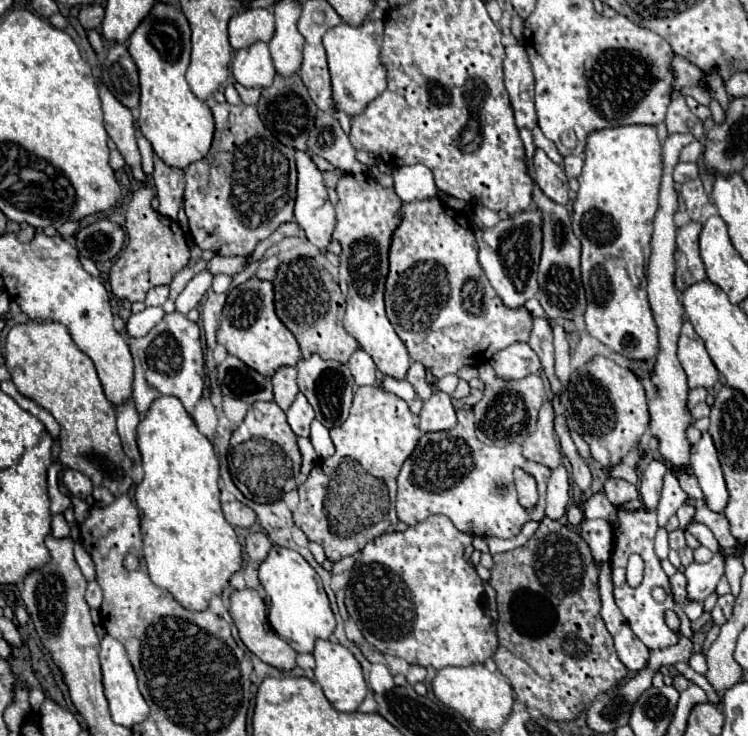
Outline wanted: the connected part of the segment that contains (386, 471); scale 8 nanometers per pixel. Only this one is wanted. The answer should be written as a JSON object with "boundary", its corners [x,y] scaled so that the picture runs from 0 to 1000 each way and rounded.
{"boundary":[[[505,526],[473,529],[473,545],[465,569],[441,586],[449,615],[417,635],[409,654],[398,662],[401,686],[393,694],[393,711],[409,724],[414,735],[422,735],[433,743],[441,762],[452,762],[465,754],[476,757],[492,735],[529,719],[529,648],[537,629],[551,618],[561,594],[564,586],[559,580],[559,564],[545,556],[543,545]]]}

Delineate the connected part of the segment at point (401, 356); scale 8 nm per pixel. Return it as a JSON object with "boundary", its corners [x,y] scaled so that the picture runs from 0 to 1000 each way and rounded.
{"boundary":[[[465,235],[460,238],[449,251],[455,273],[449,276],[449,311],[444,317],[444,327],[452,327],[457,333],[455,349],[455,379],[463,379],[463,431],[460,431],[460,447],[481,466],[481,471],[500,488],[503,499],[513,510],[524,510],[529,515],[540,515],[543,504],[548,499],[548,482],[540,471],[537,461],[529,455],[524,439],[516,431],[513,423],[513,382],[519,376],[519,338],[524,330],[524,317],[529,314],[529,306],[535,306],[535,284],[537,273],[529,268],[527,254],[511,254],[503,249],[503,243],[492,235]]]}

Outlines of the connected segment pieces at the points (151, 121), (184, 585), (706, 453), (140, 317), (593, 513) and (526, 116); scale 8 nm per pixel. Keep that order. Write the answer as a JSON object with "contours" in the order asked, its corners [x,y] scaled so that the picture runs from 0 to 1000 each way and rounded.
{"contours":[[[[209,1],[206,10],[201,12],[198,23],[193,23],[193,29],[174,48],[171,69],[187,99],[184,170],[187,170],[190,183],[203,194],[206,208],[227,227],[243,227],[243,230],[251,227],[257,219],[273,216],[281,202],[283,186],[286,186],[286,162],[283,162],[283,151],[278,148],[278,143],[254,124],[251,113],[246,107],[246,99],[254,86],[254,34],[251,34],[249,20],[243,18],[243,12],[238,7],[225,7],[225,4]]],[[[217,537],[203,545],[184,575],[184,610],[193,632],[193,651],[182,660],[179,678],[190,708],[191,753],[201,787],[211,798],[222,800],[243,825],[273,830],[278,827],[281,811],[294,808],[305,795],[307,781],[324,770],[324,743],[294,692],[294,629],[286,607],[281,596],[265,586],[241,542]]],[[[941,588],[939,596],[930,605],[925,605],[922,635],[925,645],[933,651],[933,659],[941,670],[944,689],[955,697],[968,697],[973,686],[973,664],[968,656],[957,607],[947,588]]],[[[195,417],[187,425],[176,425],[174,433],[168,436],[168,452],[171,458],[190,458],[195,455],[214,433],[219,431],[217,417]]],[[[794,670],[794,673],[783,681],[781,702],[783,702],[783,705],[807,702],[807,705],[813,705],[821,716],[828,713],[825,705],[825,690],[810,678],[810,673],[802,673],[802,670]]],[[[701,61],[676,64],[674,115],[682,129],[690,173],[714,175],[719,170],[714,151],[714,102]]]]}

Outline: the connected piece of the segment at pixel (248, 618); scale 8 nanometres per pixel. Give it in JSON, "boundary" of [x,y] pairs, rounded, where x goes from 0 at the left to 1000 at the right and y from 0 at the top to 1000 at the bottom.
{"boundary":[[[321,800],[321,803],[310,803],[307,808],[307,838],[313,844],[313,849],[318,852],[318,860],[321,860],[321,868],[324,874],[345,893],[350,895],[353,901],[361,901],[372,909],[390,909],[396,904],[396,885],[380,871],[374,868],[358,849],[358,841],[356,841],[356,822],[353,822],[353,814],[345,808],[345,803],[340,800]]]}

